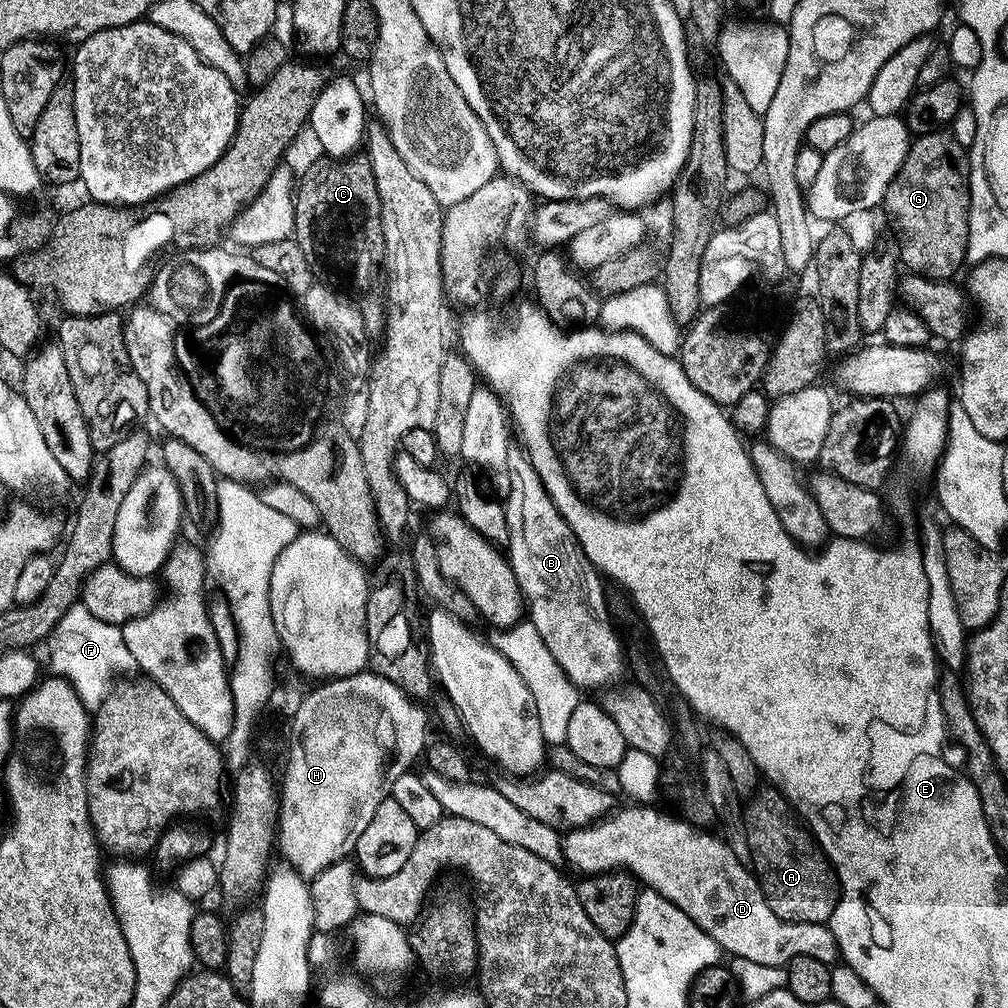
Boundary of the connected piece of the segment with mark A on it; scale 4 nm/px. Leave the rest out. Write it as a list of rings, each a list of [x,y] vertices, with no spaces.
[[[761,791],[754,800],[756,809],[753,810],[752,816],[760,829],[752,836],[752,860],[750,859],[751,867],[766,894],[766,902],[770,902],[770,910],[774,910],[774,914],[778,914],[778,918],[786,922],[827,925],[840,904],[840,882],[836,878],[836,870],[828,857],[820,851],[820,845],[816,843],[811,831],[802,826],[792,805],[779,791],[768,791],[772,792]]]

